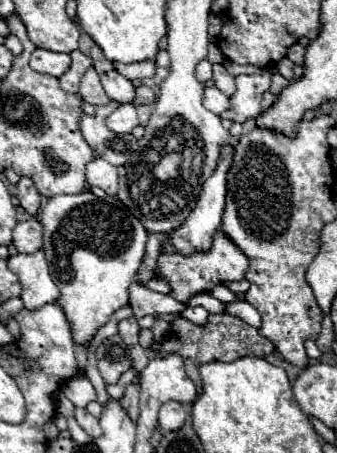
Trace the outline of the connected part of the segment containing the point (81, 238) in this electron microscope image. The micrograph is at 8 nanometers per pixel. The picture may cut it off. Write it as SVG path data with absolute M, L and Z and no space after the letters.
M79 193L79 195L57 195L47 201L41 209L43 223L43 253L49 263L51 277L61 291L57 303L63 307L67 319L73 327L75 343L89 345L93 335L101 325L109 321L109 317L129 301L129 285L139 271L139 265L145 255L147 231L135 219L127 207L117 197L97 197L95 193Z

